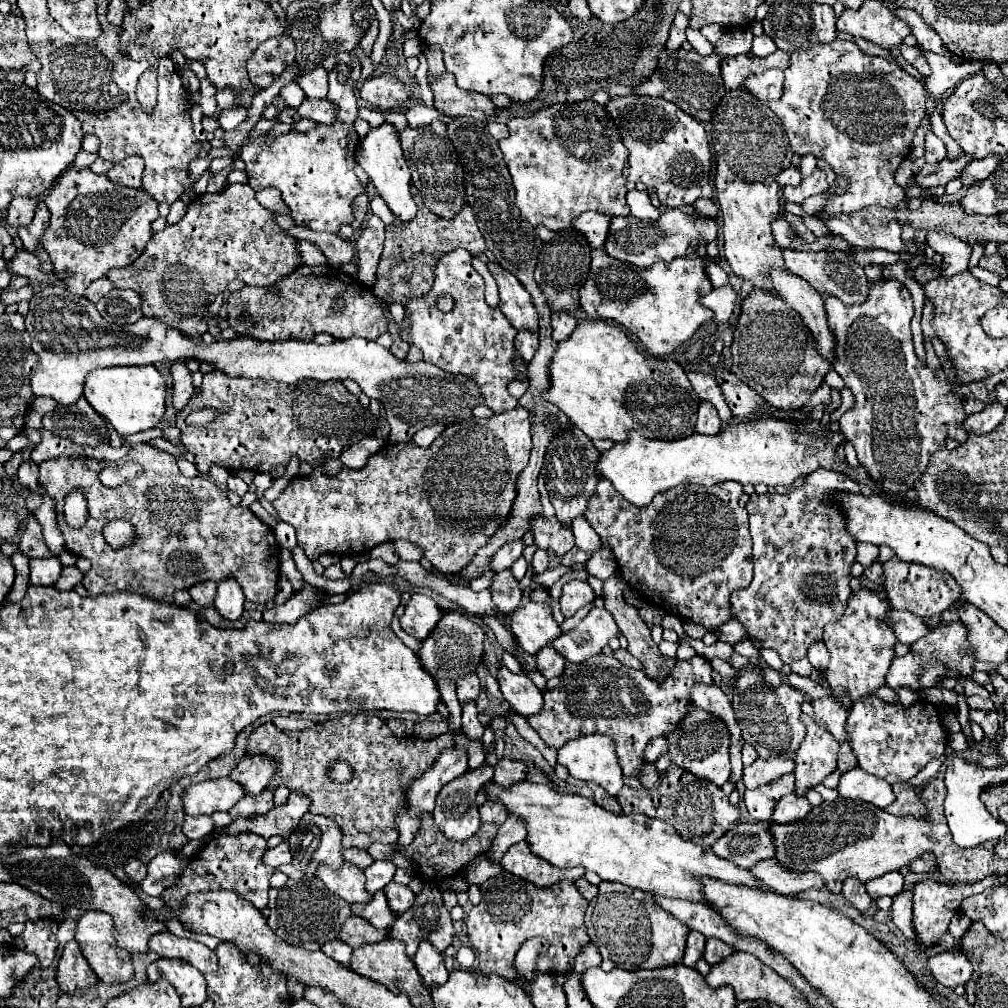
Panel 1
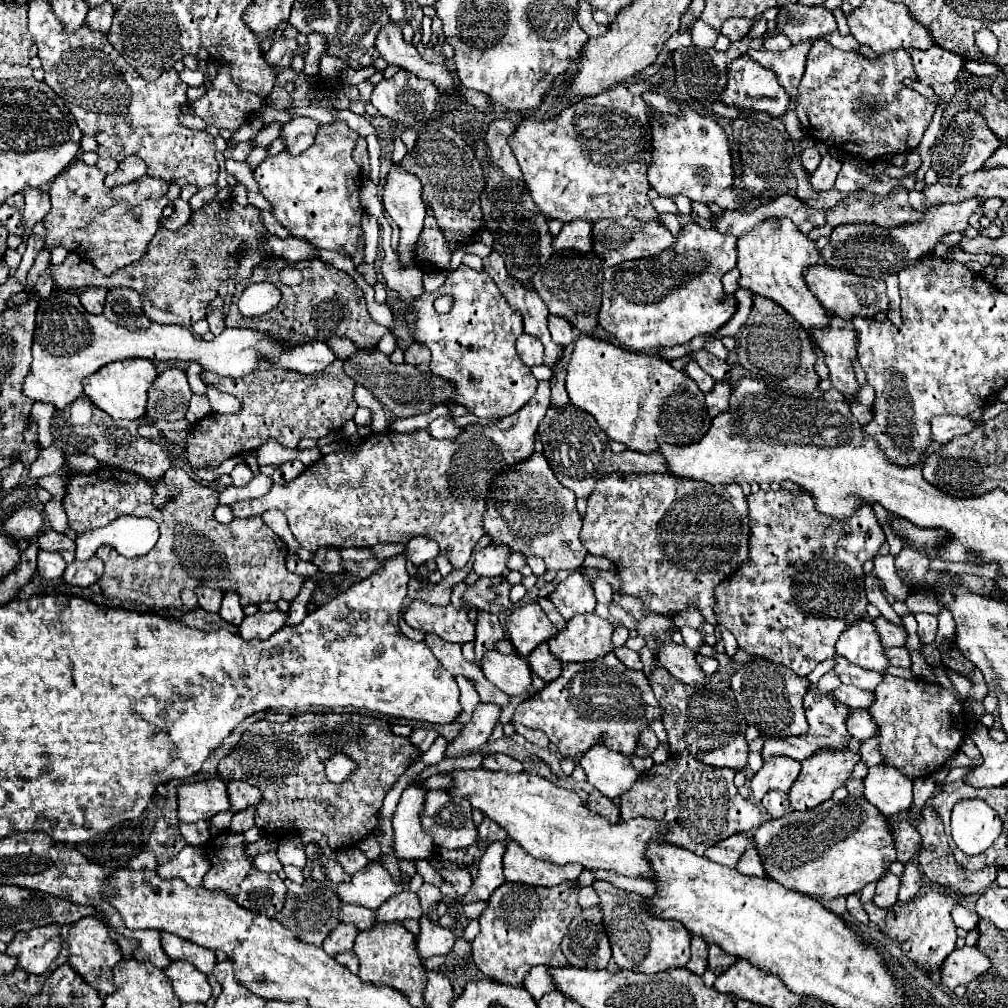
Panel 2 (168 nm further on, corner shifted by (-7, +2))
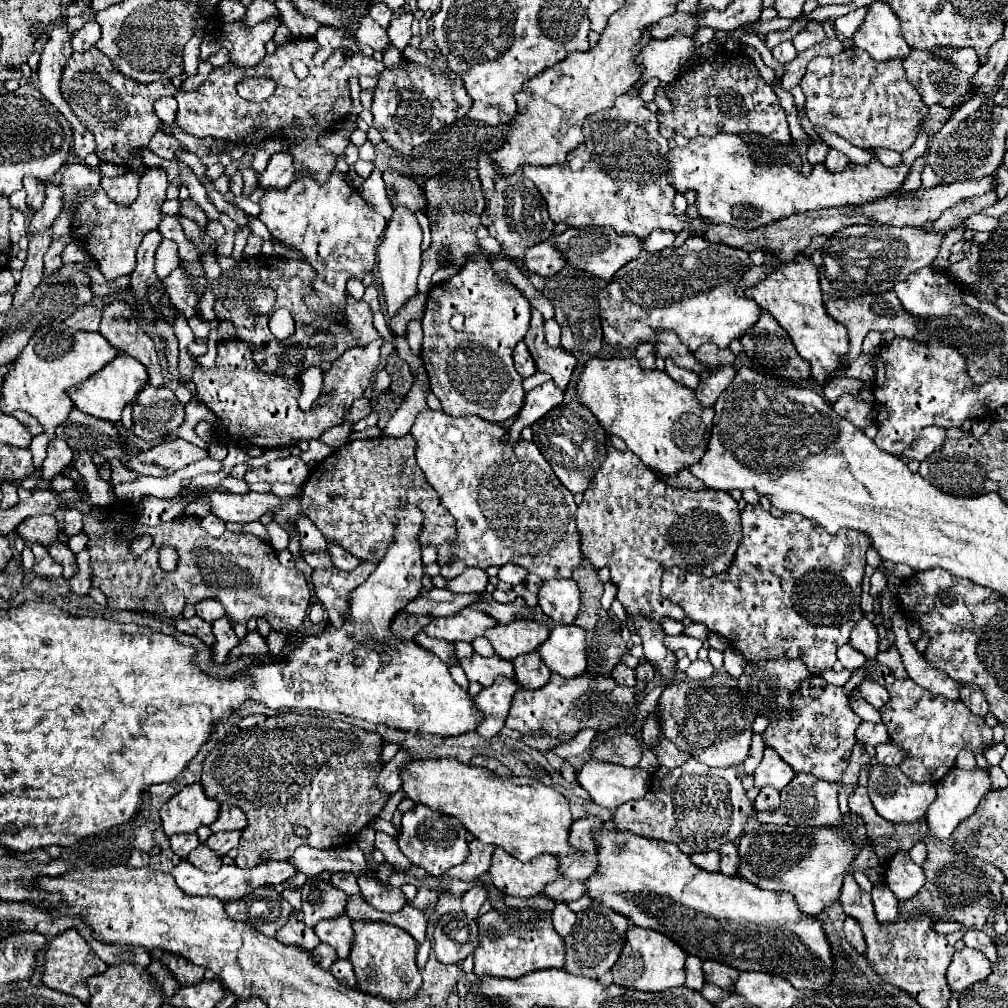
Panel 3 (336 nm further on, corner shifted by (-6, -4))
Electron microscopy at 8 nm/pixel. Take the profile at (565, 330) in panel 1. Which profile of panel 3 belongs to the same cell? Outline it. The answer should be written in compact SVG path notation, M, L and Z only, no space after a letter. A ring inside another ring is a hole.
M549 319L549 321L545 321L545 341L547 341L547 345L551 345L551 347L559 347L559 335L561 335L561 329L559 329L559 325L555 323L555 319Z

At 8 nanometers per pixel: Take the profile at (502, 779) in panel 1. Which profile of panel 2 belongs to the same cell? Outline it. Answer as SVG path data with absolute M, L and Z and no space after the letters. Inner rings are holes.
M492 753L484 759L482 763L484 769L490 769L490 771L506 771L506 773L520 773L524 771L522 763L508 757L508 755L502 755L502 753Z

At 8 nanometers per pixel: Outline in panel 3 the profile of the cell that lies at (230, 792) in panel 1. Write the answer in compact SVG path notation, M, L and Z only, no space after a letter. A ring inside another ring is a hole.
M187 785L161 807L165 835L193 833L201 825L211 825L217 819L219 803L207 799L201 785Z

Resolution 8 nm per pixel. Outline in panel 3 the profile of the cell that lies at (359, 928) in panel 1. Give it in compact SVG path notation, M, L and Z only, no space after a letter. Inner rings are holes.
M321 943L319 947L315 947L315 949L311 951L311 959L313 959L313 963L321 965L323 969L329 969L329 967L333 965L333 961L337 959L337 955L335 955L335 949L333 949L331 945Z

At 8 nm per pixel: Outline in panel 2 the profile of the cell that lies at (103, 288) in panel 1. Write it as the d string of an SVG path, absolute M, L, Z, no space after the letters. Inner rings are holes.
M86 289L80 293L80 303L84 305L86 311L90 313L102 313L102 307L104 307L104 299L106 299L106 289Z

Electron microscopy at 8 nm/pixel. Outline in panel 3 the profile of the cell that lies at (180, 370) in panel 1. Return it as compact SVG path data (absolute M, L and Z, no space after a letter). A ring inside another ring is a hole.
M147 385L133 403L133 433L143 441L165 439L183 423L183 417L185 407L167 385L161 389Z

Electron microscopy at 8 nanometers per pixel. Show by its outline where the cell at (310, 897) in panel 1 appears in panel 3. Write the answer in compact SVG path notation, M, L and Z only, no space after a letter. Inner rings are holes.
M295 915L289 917L287 925L277 933L277 939L285 945L293 945L293 947L303 947L307 951L313 951L321 941L317 939L317 935L313 935L313 929L307 929L305 923L297 921Z

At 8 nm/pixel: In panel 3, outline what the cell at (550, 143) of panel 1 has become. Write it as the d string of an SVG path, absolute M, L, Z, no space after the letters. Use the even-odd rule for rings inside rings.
M621 95L615 99L613 107L601 113L591 115L583 127L585 141L567 155L567 163L559 163L553 167L523 167L523 175L529 177L537 189L541 191L543 199L547 201L549 217L555 223L567 223L569 227L585 227L585 225L607 225L625 235L647 237L653 229L673 229L679 233L685 225L695 233L703 233L711 221L707 219L685 219L677 217L673 207L675 187L671 187L667 175L667 151L669 143L659 133L657 115L645 107L645 101L639 95Z

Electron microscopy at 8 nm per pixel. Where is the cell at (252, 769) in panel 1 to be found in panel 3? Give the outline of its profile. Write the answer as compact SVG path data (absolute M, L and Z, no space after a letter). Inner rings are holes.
M223 805L219 807L219 819L211 825L213 833L221 833L221 831L243 831L247 827L247 817L243 811L239 811L237 807L231 805Z

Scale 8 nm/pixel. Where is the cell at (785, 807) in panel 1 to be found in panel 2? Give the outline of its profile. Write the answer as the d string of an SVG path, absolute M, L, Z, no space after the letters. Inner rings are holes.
M770 791L764 795L762 799L762 805L764 809L772 815L772 817L784 817L788 815L790 811L794 811L792 807L788 807L788 795L786 793L780 793L780 791Z

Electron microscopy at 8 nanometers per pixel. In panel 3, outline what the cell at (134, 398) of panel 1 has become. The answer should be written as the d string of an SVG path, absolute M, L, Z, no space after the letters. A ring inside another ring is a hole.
M117 355L111 363L107 363L107 367L99 369L99 373L91 375L85 383L79 383L77 387L71 387L67 391L67 395L73 401L75 409L79 409L79 411L83 411L87 415L117 423L121 419L123 407L127 403L135 401L135 397L139 395L139 391L141 391L141 387L145 383L147 383L145 367L137 359L133 359L129 355Z

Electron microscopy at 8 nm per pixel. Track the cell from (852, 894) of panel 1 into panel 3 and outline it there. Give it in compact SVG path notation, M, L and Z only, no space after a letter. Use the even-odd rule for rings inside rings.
M847 917L843 931L845 931L847 941L853 945L853 949L855 949L857 953L865 953L865 937L863 937L863 931L861 931L859 923L855 923L855 919Z

